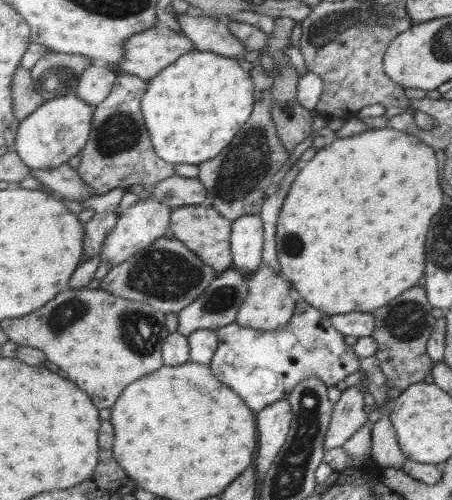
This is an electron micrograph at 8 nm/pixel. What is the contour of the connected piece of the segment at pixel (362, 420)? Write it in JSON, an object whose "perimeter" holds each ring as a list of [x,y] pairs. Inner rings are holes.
{"perimeter":[[[364,373],[364,378],[358,386],[352,386],[346,388],[346,390],[341,391],[340,399],[334,403],[332,411],[332,419],[330,419],[330,425],[328,425],[328,431],[326,431],[326,437],[324,437],[324,451],[330,448],[342,447],[347,439],[350,439],[362,425],[367,425],[368,423],[368,408],[364,404],[364,395],[368,392],[368,379]]]}

